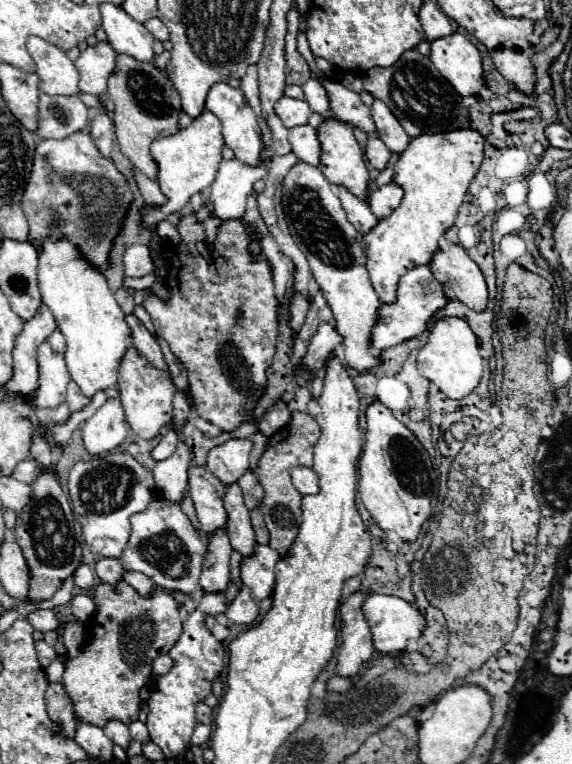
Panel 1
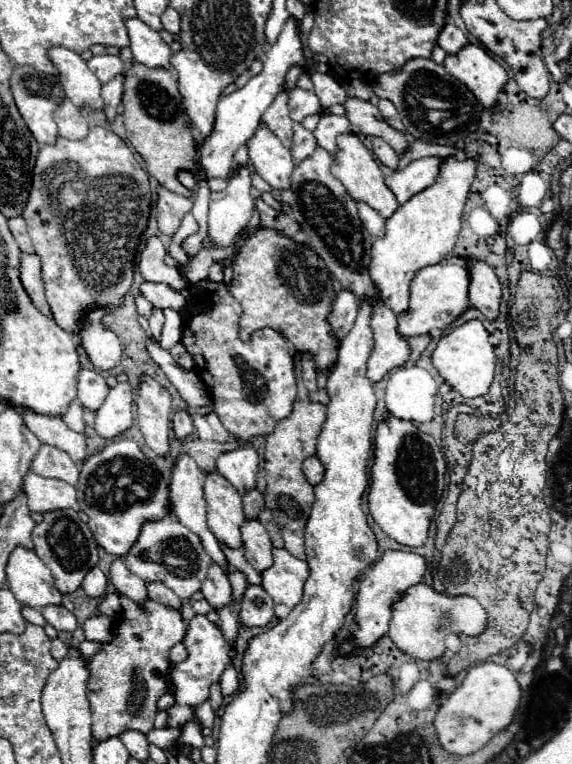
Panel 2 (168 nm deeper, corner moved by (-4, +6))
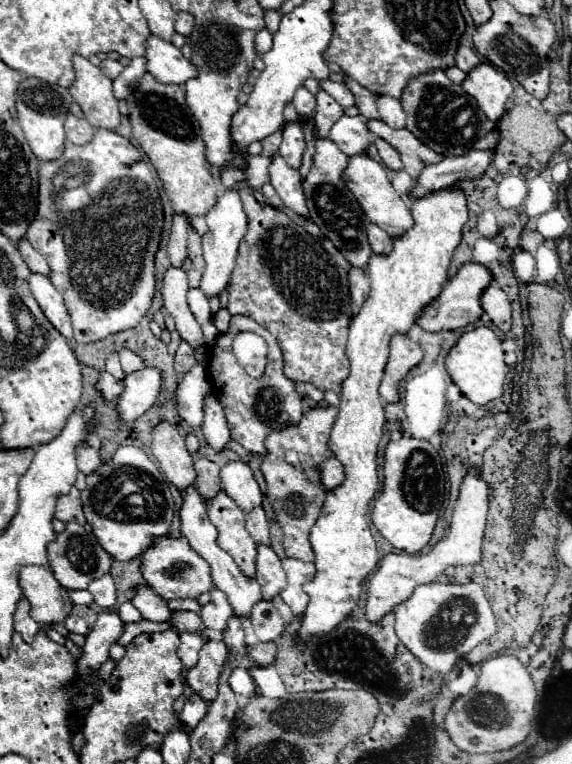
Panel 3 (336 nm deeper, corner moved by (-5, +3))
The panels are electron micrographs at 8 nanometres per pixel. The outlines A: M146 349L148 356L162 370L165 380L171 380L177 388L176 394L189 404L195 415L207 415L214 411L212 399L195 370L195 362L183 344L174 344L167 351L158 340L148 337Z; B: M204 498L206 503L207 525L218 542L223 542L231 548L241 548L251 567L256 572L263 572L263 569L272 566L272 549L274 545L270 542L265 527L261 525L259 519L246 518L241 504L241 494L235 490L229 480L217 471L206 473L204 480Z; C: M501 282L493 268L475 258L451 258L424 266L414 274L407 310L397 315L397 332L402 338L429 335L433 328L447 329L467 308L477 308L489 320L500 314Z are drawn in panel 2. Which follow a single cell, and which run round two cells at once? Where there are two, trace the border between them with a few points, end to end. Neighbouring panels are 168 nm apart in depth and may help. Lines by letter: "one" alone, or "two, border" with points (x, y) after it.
A: two, border (168, 352), (182, 367), (194, 370)
B: two, border (246, 518), (239, 528), (241, 547)
C: two, border (463, 258), (468, 273), (467, 303), (470, 306)

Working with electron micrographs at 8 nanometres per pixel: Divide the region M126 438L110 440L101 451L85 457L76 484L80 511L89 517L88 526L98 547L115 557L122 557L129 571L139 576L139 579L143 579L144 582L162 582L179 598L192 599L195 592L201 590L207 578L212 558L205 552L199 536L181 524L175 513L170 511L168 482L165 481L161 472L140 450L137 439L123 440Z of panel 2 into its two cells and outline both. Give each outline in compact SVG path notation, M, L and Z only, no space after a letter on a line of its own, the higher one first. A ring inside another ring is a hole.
M127 437L110 440L101 451L85 457L80 467L80 476L76 484L77 501L80 511L88 517L88 526L95 537L98 547L115 557L124 558L129 549L138 540L141 527L145 521L160 520L170 512L170 495L168 482L157 470L149 458L143 454L137 439L123 440Z
M172 511L160 520L145 521L138 540L123 559L129 571L139 579L146 583L162 582L181 599L192 599L195 592L201 590L209 565L212 564L212 558L205 552L199 536L181 524Z

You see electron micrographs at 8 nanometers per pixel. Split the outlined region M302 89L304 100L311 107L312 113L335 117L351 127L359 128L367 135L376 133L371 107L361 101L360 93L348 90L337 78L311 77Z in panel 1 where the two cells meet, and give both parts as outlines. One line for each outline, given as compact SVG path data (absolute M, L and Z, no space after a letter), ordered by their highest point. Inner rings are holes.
M309 78L302 89L304 92L304 100L311 107L312 113L329 115L330 100L319 78Z
M337 78L320 79L330 100L329 116L359 128L367 135L376 133L375 122L371 114L371 107L361 101L360 93L352 92L337 81Z

